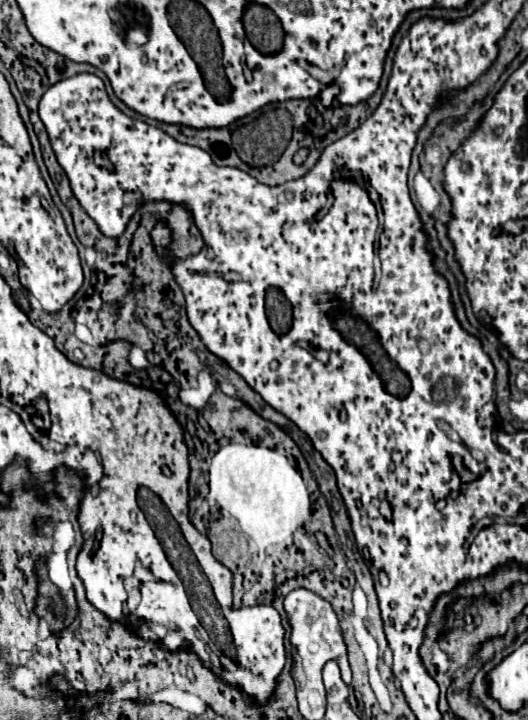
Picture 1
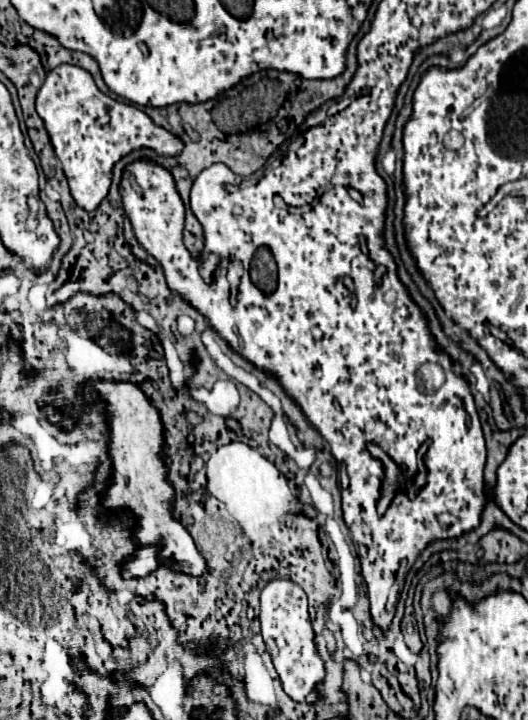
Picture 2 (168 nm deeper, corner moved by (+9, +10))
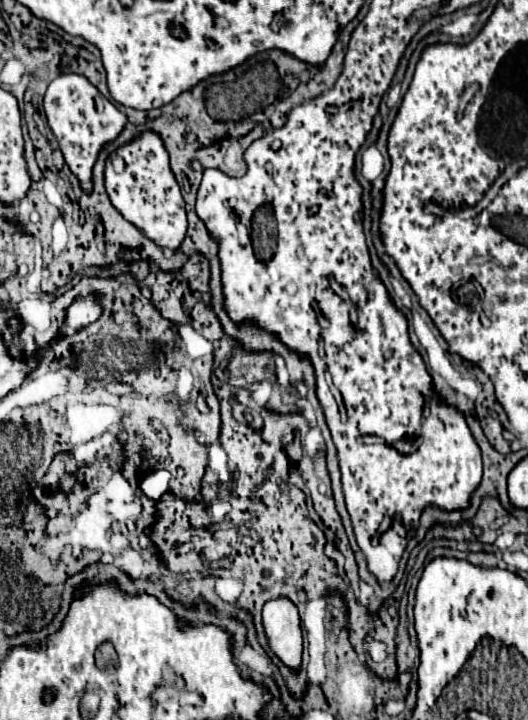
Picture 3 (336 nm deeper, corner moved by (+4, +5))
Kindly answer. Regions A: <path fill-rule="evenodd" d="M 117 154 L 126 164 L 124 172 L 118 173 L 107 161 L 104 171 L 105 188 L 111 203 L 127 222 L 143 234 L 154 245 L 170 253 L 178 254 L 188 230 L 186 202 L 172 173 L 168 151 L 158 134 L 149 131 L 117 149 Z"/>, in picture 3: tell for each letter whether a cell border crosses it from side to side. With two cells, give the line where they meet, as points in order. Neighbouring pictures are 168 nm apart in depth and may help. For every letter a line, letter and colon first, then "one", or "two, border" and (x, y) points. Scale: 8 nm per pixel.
A: one

